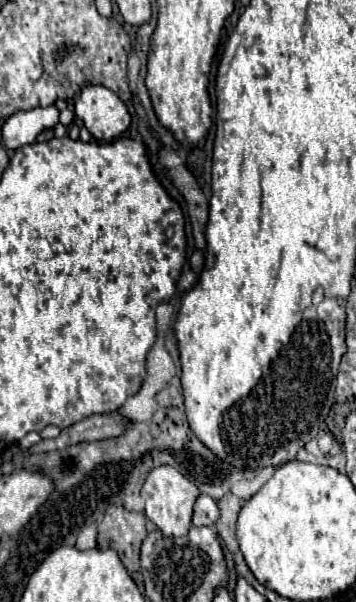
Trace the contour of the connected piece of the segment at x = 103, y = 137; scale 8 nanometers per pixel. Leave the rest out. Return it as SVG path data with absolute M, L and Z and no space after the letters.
M100 84L84 86L74 110L88 132L100 142L112 142L132 122L128 106L112 90Z

